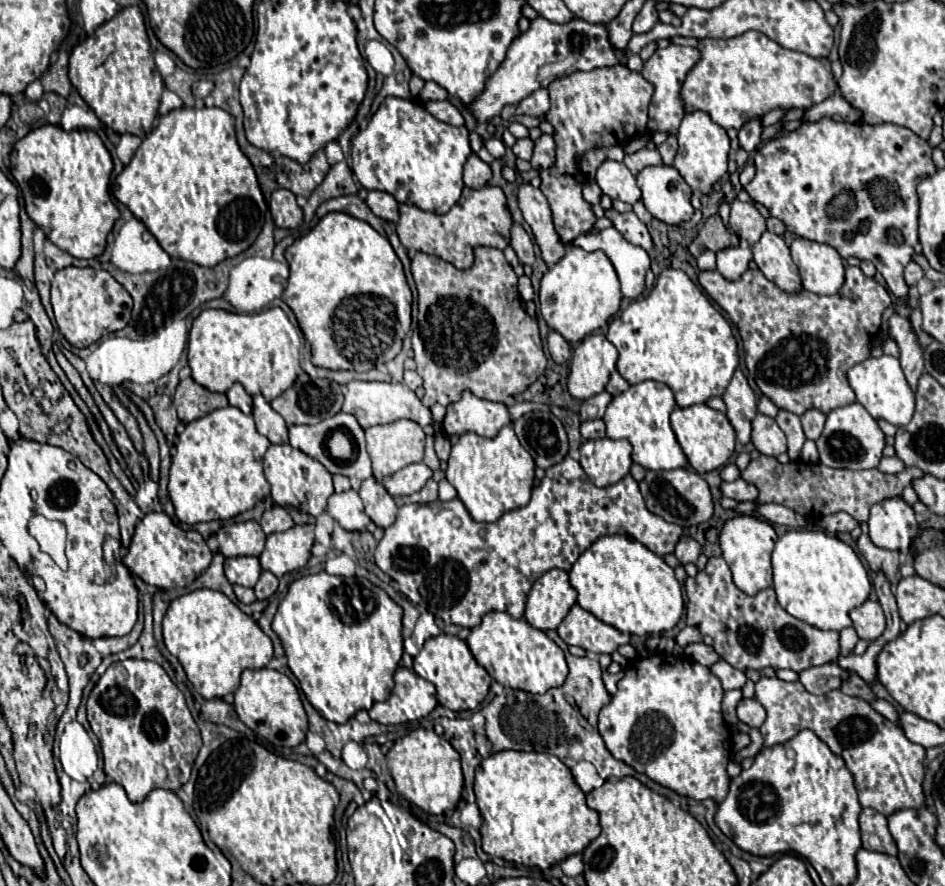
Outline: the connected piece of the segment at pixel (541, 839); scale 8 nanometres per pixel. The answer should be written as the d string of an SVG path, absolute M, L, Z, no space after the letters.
M496 752L476 768L474 792L484 818L482 850L490 856L546 870L572 854L580 854L600 834L596 810L588 808L570 770L552 754Z

